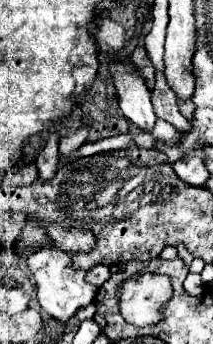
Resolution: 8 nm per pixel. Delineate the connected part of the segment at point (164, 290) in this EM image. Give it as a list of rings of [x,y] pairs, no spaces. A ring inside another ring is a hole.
[[[150,272],[132,274],[118,286],[120,314],[134,326],[156,324],[170,296],[172,284],[166,276],[154,276]]]

